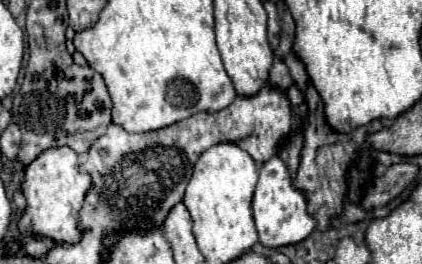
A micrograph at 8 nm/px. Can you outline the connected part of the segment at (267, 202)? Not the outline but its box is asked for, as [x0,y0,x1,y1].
[251,156,315,248]

